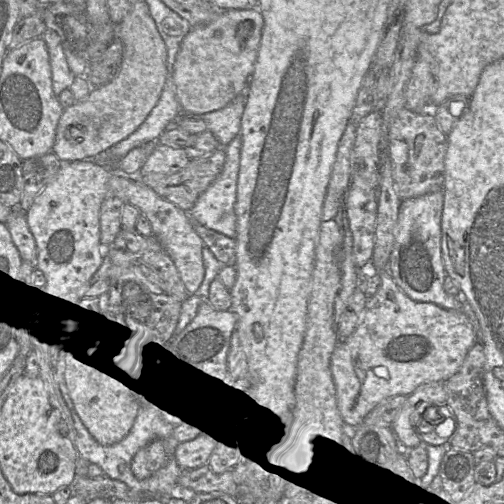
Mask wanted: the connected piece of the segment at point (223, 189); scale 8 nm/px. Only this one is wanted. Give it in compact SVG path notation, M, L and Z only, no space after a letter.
M236 136L224 149L225 162L223 170L217 179L197 199L195 205L188 213L191 219L200 225L220 233L230 239L236 240L237 219L235 215L235 203L237 200L237 181L240 166L242 140Z

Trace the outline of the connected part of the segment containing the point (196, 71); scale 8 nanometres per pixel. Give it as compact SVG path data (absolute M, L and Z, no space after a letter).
M228 9L214 20L195 26L180 44L173 68L173 81L183 114L201 115L222 109L241 93L252 76L261 43L264 18L256 9Z

